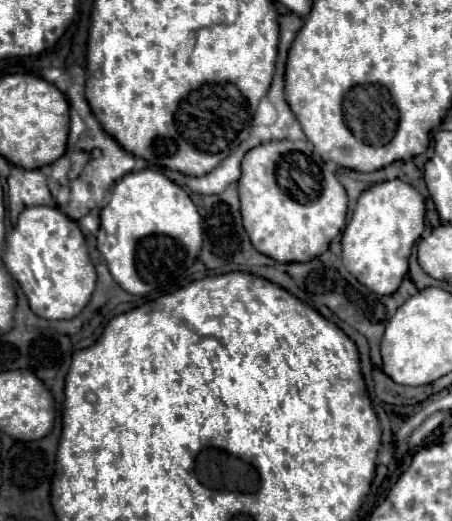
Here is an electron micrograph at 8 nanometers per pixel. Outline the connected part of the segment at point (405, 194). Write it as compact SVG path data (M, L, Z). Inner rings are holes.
M400 179L382 181L382 183L376 183L376 185L368 187L366 191L362 191L362 195L358 197L356 209L352 213L352 219L342 233L342 261L344 261L344 267L362 285L372 289L376 295L392 295L400 287L402 279L408 273L408 257L412 253L412 247L414 247L416 239L424 231L424 213L426 213L424 197L412 185L408 185Z

